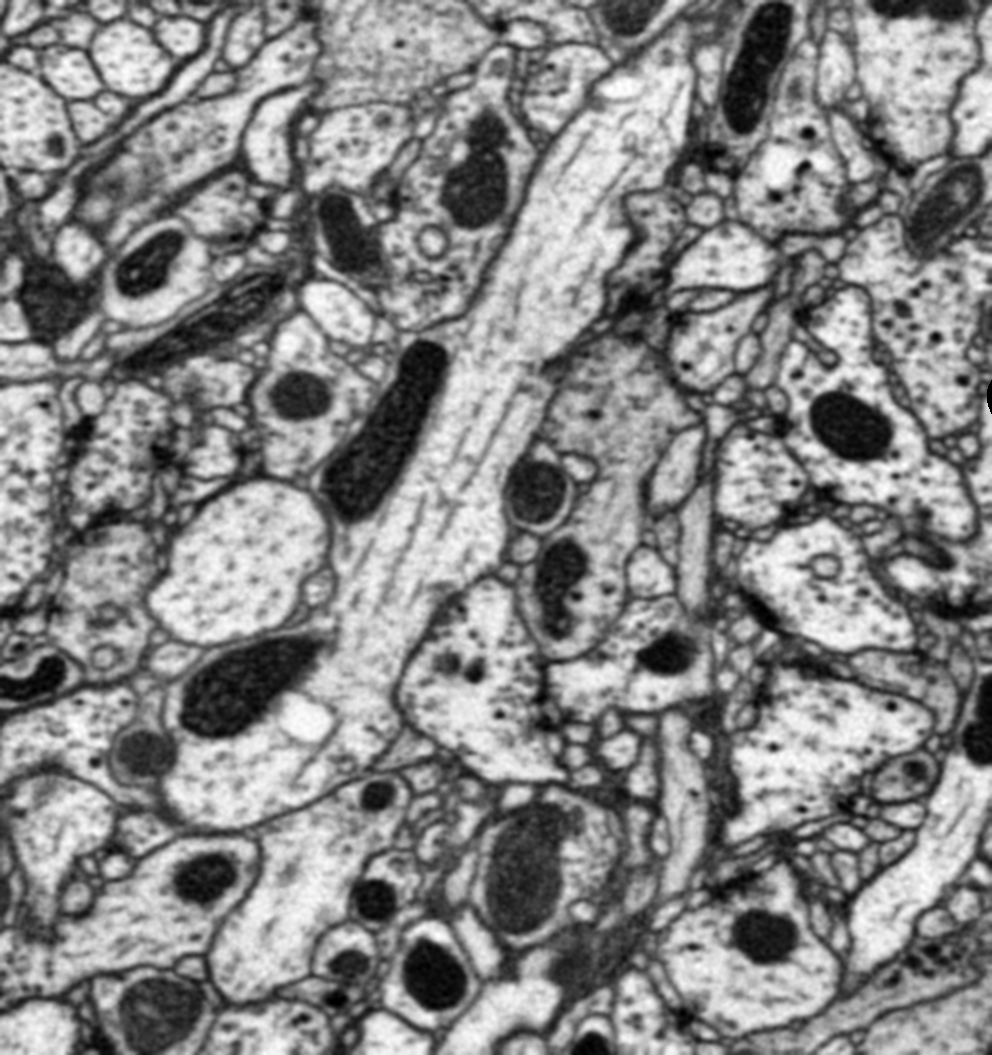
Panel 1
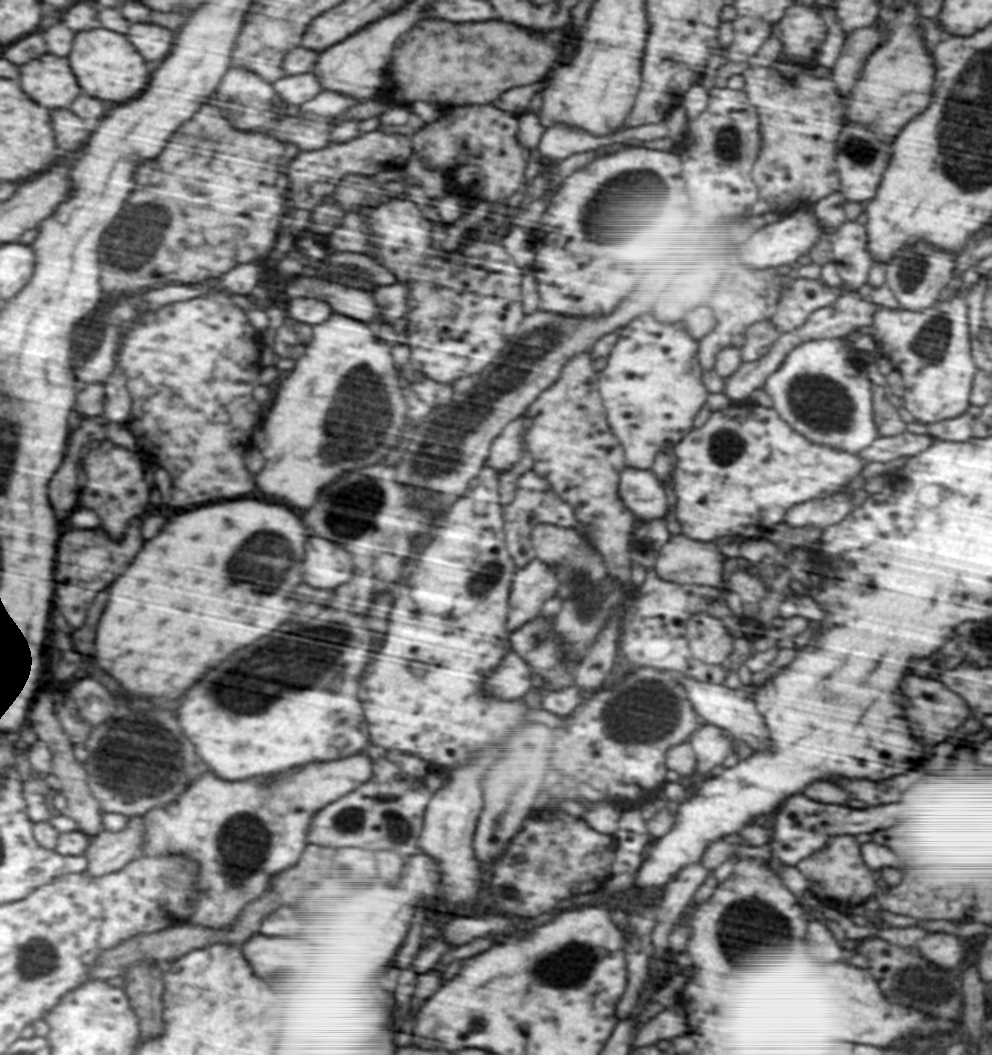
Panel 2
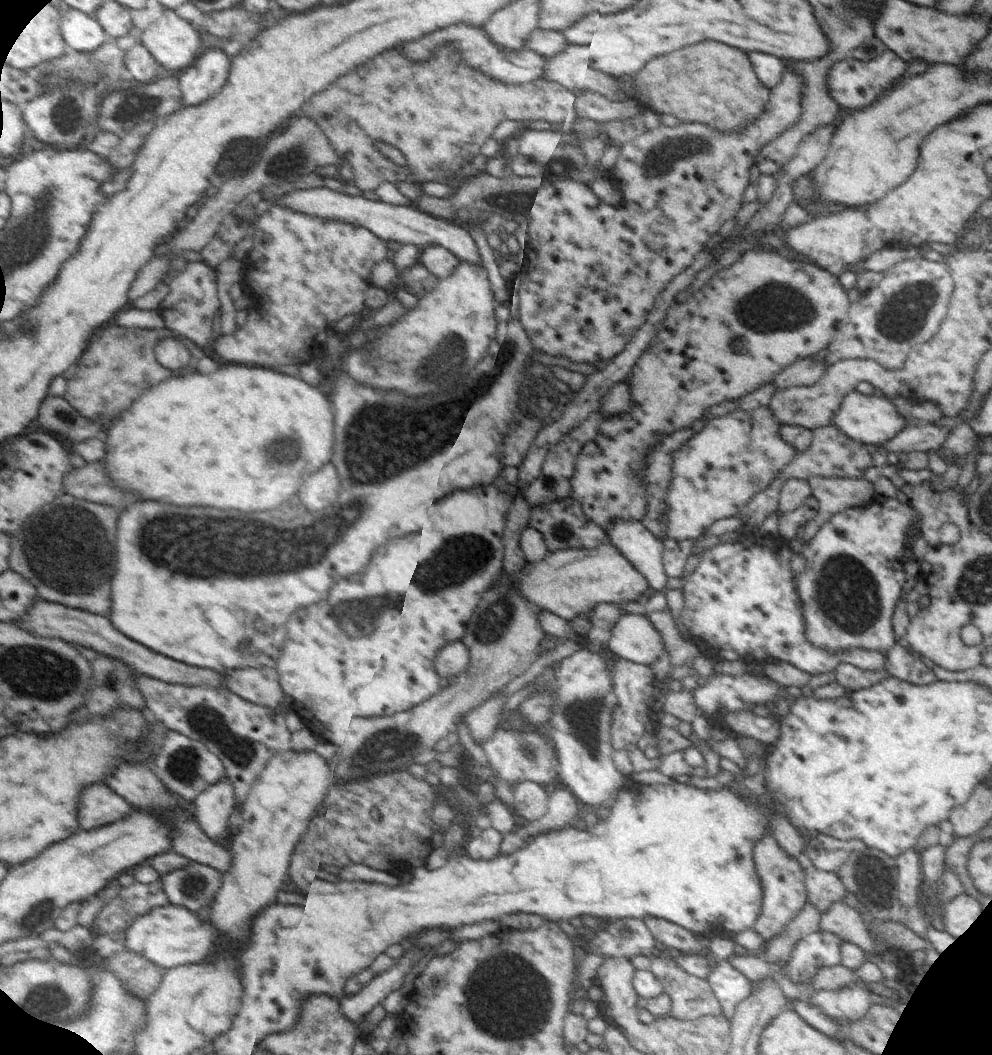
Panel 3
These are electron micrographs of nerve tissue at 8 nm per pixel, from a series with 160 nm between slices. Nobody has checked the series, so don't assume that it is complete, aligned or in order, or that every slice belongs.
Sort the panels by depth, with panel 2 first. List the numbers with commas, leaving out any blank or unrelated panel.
2, 3, 1

